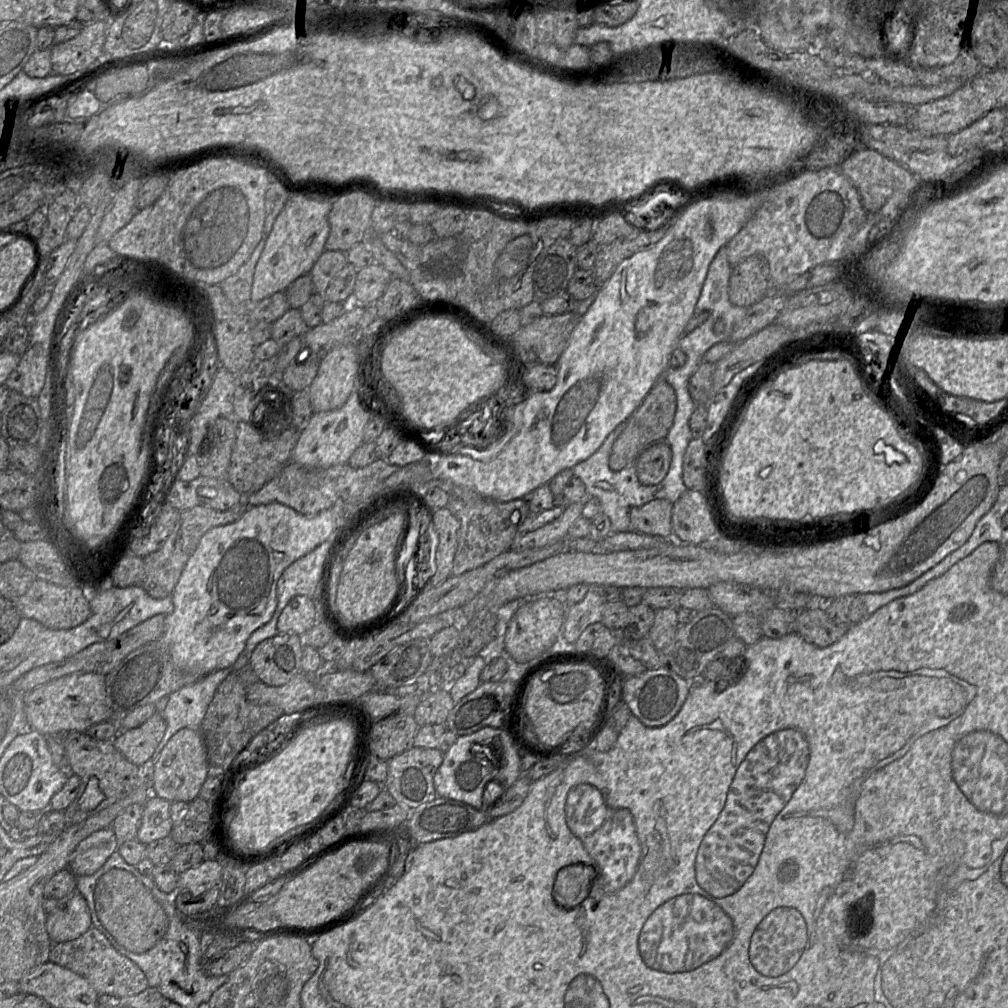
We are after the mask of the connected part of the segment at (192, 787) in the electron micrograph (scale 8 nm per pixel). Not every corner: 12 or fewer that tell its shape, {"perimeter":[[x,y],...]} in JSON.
{"perimeter":[[182,728],[145,770],[152,795],[190,803],[208,777],[200,730]]}

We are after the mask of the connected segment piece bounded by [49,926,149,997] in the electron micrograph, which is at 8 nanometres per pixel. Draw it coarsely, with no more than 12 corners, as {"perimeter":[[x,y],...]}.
{"perimeter":[[93,926],[53,944],[49,961],[98,994],[149,987],[142,970]]}

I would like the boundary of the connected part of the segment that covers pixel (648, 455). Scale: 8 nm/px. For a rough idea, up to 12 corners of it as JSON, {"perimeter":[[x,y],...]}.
{"perimeter":[[666,441],[646,448],[636,459],[643,485],[666,476],[672,451]]}

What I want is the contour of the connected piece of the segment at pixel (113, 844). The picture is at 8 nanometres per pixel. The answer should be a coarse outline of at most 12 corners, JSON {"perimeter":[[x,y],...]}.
{"perimeter":[[111,827],[76,846],[68,869],[92,875],[117,848]]}

